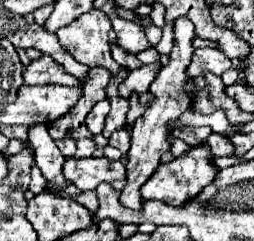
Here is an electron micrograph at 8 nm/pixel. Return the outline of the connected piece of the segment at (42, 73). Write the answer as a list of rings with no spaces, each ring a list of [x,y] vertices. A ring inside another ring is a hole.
[[[42,55],[40,59],[32,61],[24,71],[24,83],[26,85],[68,85],[68,87],[82,87],[76,77],[70,77],[62,65],[58,65],[52,57]]]

